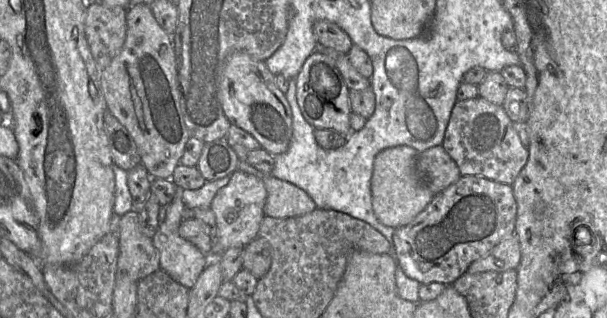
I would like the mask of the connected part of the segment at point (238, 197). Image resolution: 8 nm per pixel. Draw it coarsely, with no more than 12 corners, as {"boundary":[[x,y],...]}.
{"boundary":[[239,170],[209,208],[212,256],[258,237],[267,192],[261,176]]}

